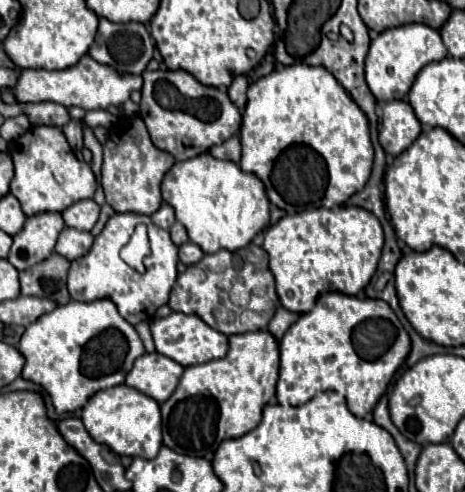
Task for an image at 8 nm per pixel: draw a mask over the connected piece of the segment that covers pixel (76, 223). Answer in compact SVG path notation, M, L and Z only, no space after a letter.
M80 200L62 212L66 226L76 230L92 230L100 216L100 206L94 200Z

